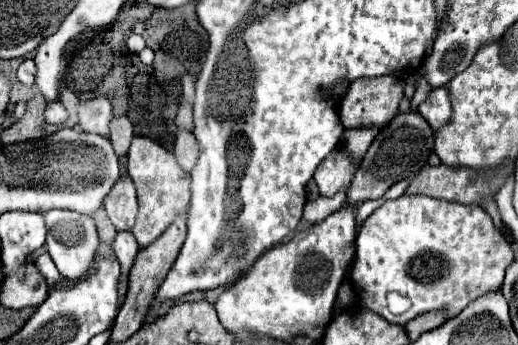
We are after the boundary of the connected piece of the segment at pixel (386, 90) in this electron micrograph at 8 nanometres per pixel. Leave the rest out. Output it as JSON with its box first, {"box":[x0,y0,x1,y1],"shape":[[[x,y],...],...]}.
{"box":[340,76,404,128],"shape":[[[378,76],[378,78],[362,78],[354,80],[344,98],[340,100],[340,120],[344,128],[372,128],[372,126],[386,126],[396,114],[398,114],[398,104],[404,98],[404,82],[394,78],[394,76]]]}

